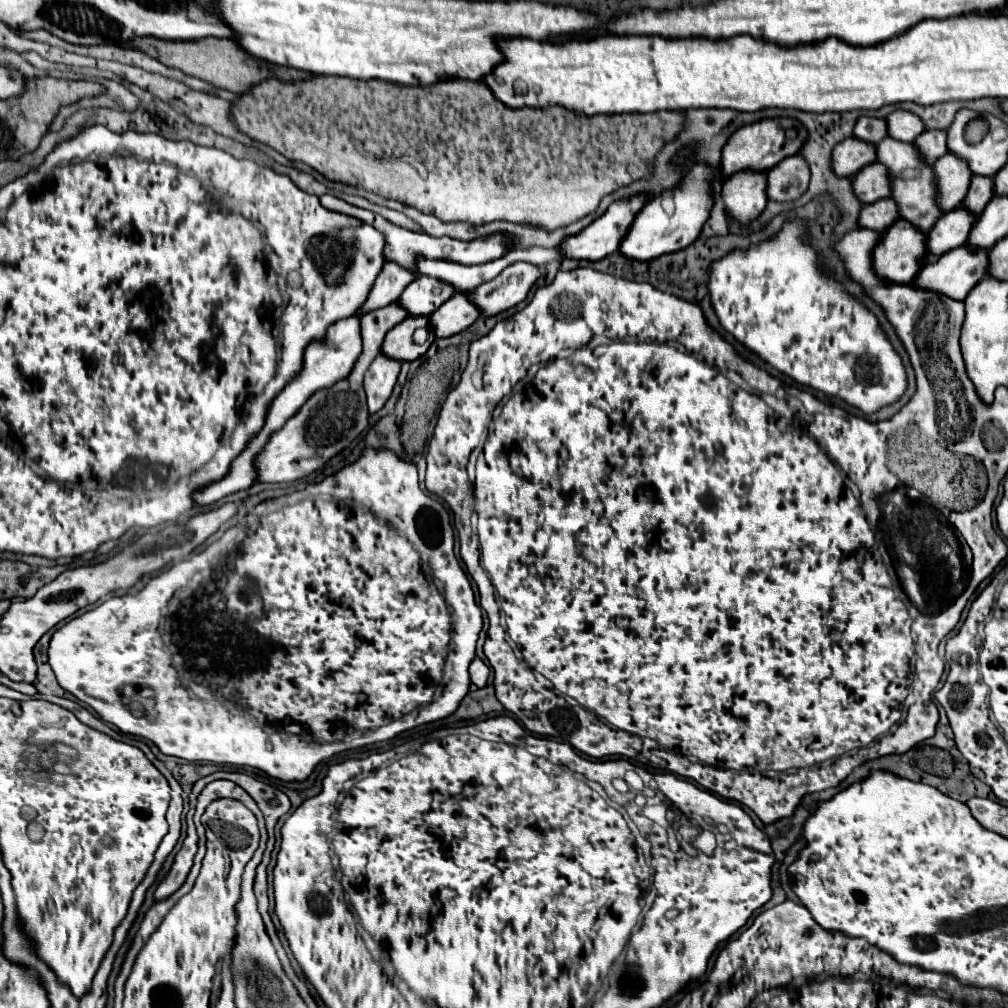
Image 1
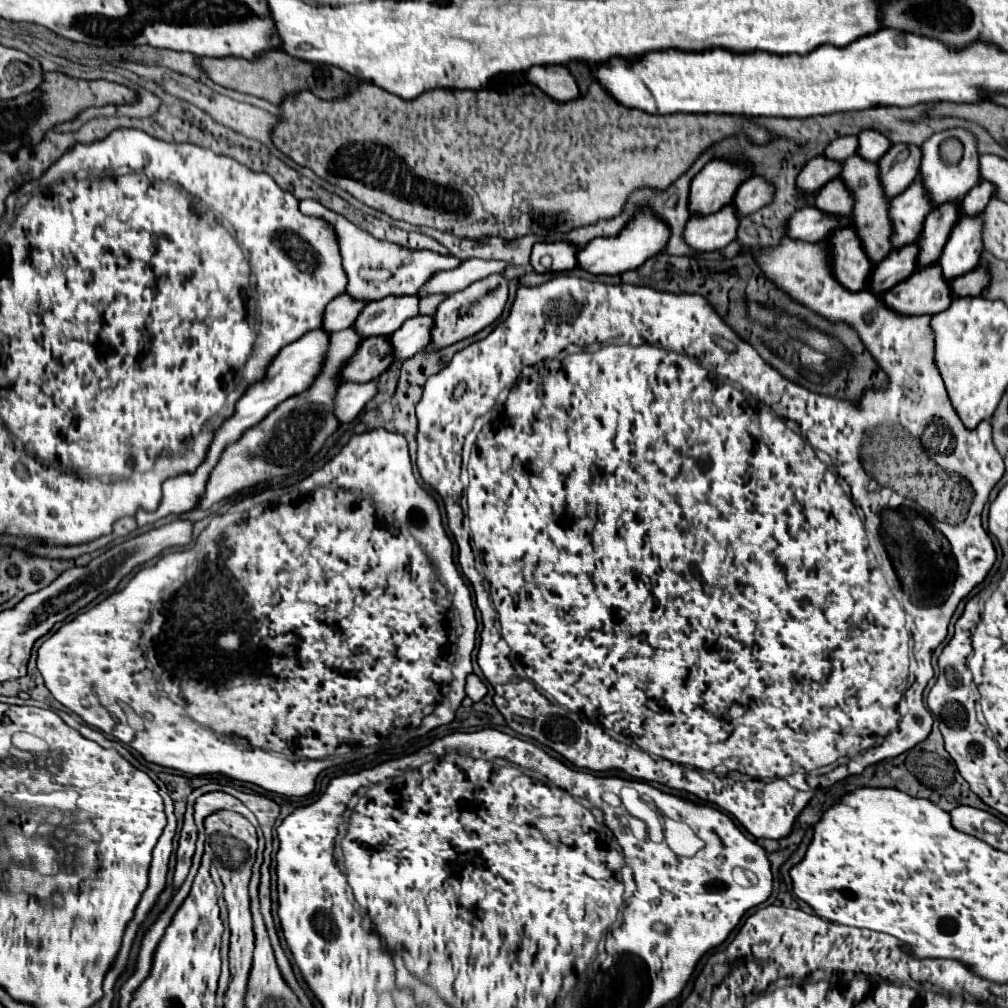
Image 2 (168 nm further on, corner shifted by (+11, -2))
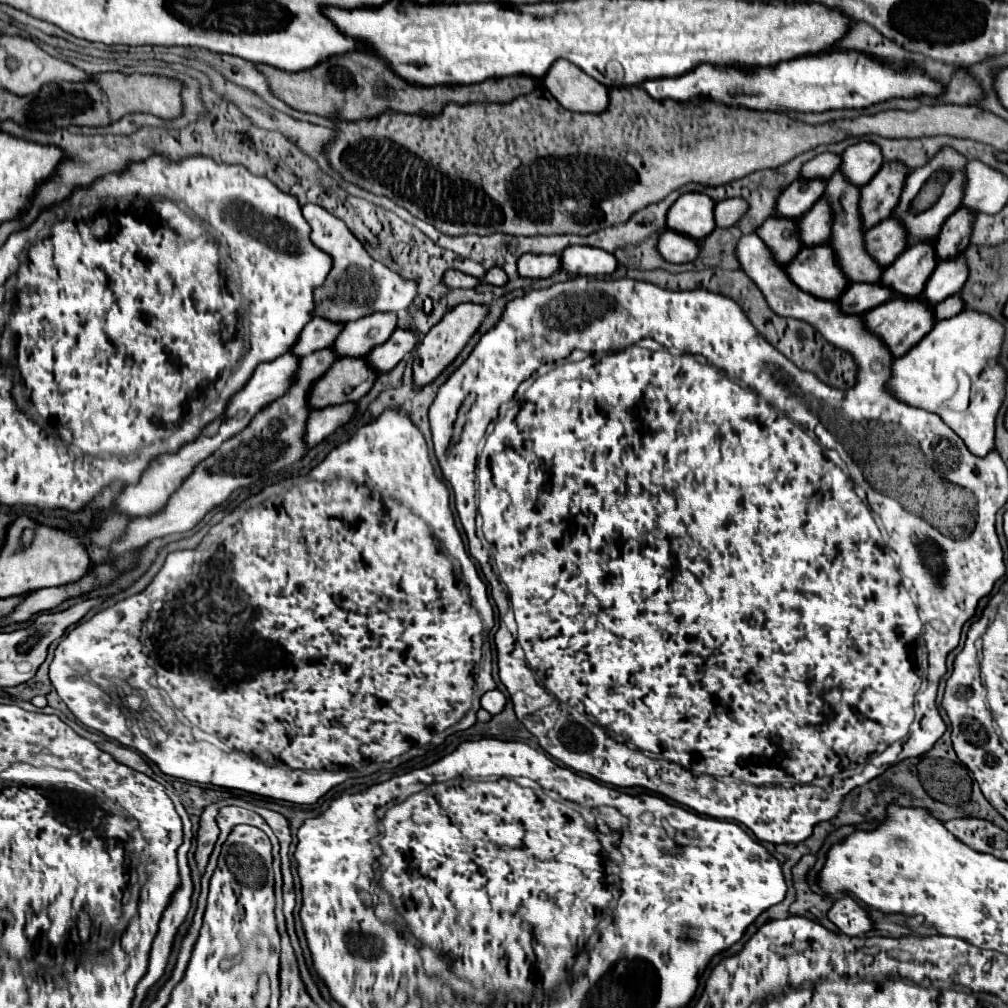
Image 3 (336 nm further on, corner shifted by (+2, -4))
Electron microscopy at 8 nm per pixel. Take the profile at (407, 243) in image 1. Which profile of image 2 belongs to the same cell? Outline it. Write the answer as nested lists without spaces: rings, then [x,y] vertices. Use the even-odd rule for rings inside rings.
[[[303,200],[301,202],[301,212],[307,216],[321,216],[327,222],[333,224],[339,236],[339,250],[343,256],[343,268],[347,272],[349,284],[347,284],[347,294],[353,298],[363,298],[363,300],[381,300],[389,294],[395,296],[407,296],[407,294],[417,294],[417,290],[427,282],[429,276],[441,270],[453,270],[461,264],[457,256],[451,254],[437,254],[429,250],[409,250],[405,246],[397,246],[393,242],[377,240],[371,236],[367,230],[361,230],[353,222],[349,222],[345,216],[325,208],[317,200]]]

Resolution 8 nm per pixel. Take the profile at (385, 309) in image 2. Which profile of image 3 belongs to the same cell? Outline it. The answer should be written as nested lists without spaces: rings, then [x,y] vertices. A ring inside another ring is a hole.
[[[374,312],[354,322],[346,322],[332,348],[338,352],[338,358],[362,358],[370,348],[384,344],[390,334],[396,330],[396,314],[392,312]]]

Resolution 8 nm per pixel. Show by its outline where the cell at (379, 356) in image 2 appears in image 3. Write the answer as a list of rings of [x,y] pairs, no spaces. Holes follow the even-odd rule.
[[[362,358],[336,360],[308,392],[308,404],[312,410],[358,402],[374,384],[376,372],[368,368]]]

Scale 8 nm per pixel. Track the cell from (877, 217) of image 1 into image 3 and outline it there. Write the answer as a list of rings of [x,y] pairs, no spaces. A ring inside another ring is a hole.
[[[770,216],[762,224],[762,228],[758,228],[756,234],[774,252],[774,258],[778,258],[780,264],[786,264],[786,260],[792,260],[802,248],[800,238],[798,238],[796,220]]]

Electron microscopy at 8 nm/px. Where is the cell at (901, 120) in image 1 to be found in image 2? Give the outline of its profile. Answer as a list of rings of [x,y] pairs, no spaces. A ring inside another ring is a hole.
[[[863,130],[859,134],[859,150],[857,152],[863,158],[867,158],[867,160],[877,162],[889,150],[889,146],[891,146],[889,138],[885,138],[881,132],[877,132],[877,130]]]

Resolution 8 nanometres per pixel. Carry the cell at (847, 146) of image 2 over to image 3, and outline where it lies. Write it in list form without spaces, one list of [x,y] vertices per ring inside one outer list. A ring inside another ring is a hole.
[[[820,154],[814,156],[814,160],[808,160],[802,166],[802,174],[800,178],[804,180],[828,180],[840,166],[840,156],[838,154]]]

